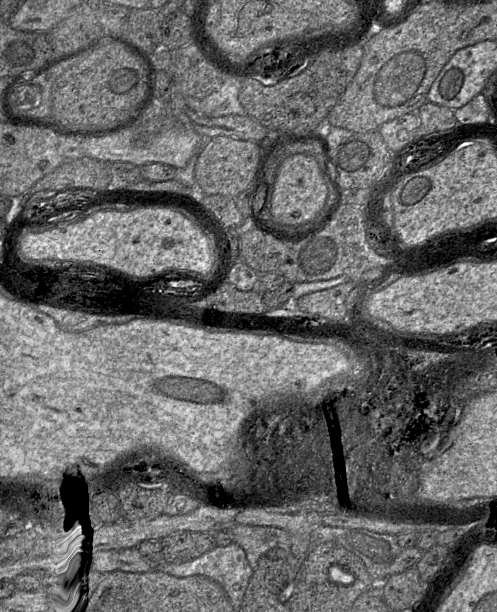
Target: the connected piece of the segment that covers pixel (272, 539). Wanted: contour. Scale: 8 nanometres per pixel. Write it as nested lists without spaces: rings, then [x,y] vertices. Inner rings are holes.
[[[239,525],[239,526],[232,527],[232,528],[229,529],[229,530],[219,530],[219,531],[230,531],[230,538],[231,538],[232,542],[237,543],[237,544],[244,550],[245,555],[246,555],[246,558],[247,558],[247,561],[248,561],[249,565],[251,566],[251,568],[252,568],[253,570],[256,568],[260,557],[261,557],[263,554],[265,554],[267,551],[271,550],[271,549],[282,549],[282,550],[286,550],[286,551],[291,552],[291,536],[290,536],[290,534],[289,534],[286,530],[281,529],[281,528],[270,527],[270,526]]]

